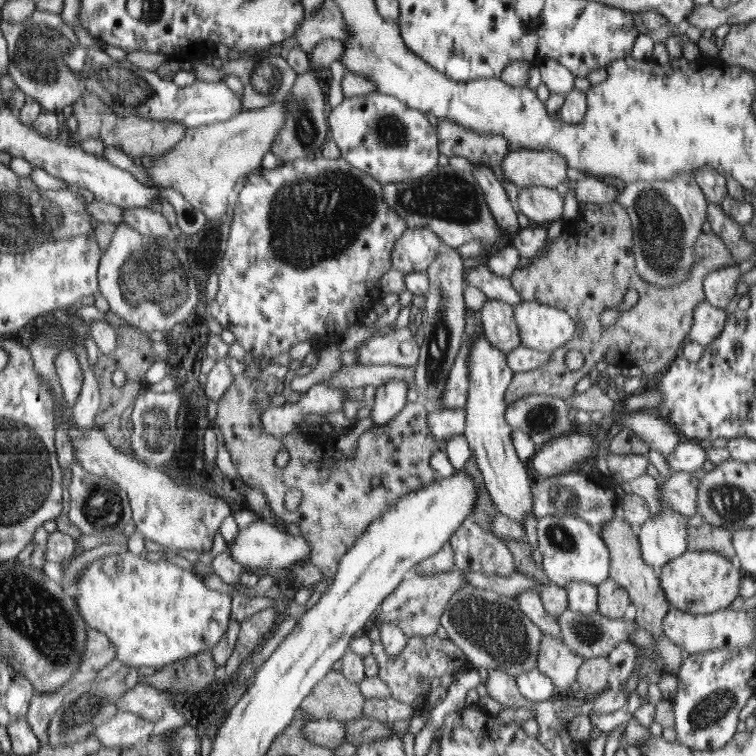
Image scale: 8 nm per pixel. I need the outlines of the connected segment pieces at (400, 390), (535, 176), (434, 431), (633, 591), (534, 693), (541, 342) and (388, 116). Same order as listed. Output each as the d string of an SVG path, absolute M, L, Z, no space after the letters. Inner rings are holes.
M388 380L373 390L373 405L371 417L374 427L388 425L406 406L408 400L408 384L400 380Z
M515 150L506 154L506 159L500 162L500 167L504 169L504 177L520 187L543 186L546 188L561 188L562 185L571 178L572 172L568 161L562 153L544 150Z
M466 406L464 408L440 408L428 414L429 434L432 434L436 443L463 435L465 411Z
M615 511L614 518L598 531L609 548L609 578L614 579L616 584L626 589L630 594L630 602L636 607L634 621L656 638L654 640L656 642L655 650L664 660L665 671L673 675L678 674L685 653L679 646L672 643L663 631L664 617L672 606L664 596L664 590L660 586L660 578L654 574L654 570L649 565L642 561L642 550L637 536L637 529L628 524L619 511Z
M536 667L515 677L519 692L527 702L538 702L557 697L556 685Z
M522 301L513 308L513 314L523 346L552 352L574 338L575 323L562 309Z
M381 93L344 97L338 106L332 108L327 121L330 143L336 143L341 148L341 158L368 176L374 176L382 185L421 179L436 169L443 160L437 127L428 121L425 113L410 108L405 102L398 100L398 97Z

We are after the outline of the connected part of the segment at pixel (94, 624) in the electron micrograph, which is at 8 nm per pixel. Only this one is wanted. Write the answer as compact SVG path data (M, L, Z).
M122 548L94 560L83 570L76 581L78 591L74 596L80 616L90 628L104 632L110 638L110 642L116 646L116 658L123 665L163 667L204 649L212 650L225 631L229 630L233 595L214 590L210 592L196 578L196 574L176 564L164 560L150 562L144 554L133 555Z

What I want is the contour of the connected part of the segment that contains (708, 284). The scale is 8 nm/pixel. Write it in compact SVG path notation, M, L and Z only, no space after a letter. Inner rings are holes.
M734 264L708 273L703 282L705 300L715 308L725 310L736 295L738 277L747 271L746 264Z

